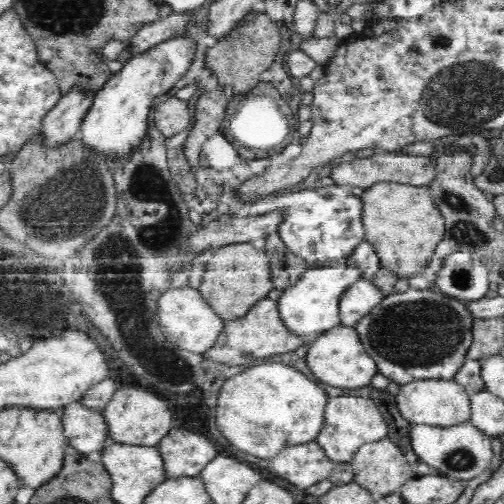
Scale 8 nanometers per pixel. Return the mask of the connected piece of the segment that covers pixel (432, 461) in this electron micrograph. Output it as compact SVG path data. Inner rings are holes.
M474 423L459 424L454 427L433 427L429 424L416 424L410 428L410 440L414 454L420 456L421 462L436 468L440 475L466 482L479 476L490 468L494 458L491 436L476 428Z

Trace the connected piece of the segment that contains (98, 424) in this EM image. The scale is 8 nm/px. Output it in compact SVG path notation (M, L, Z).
M82 401L68 404L61 419L68 444L82 454L101 452L110 442L104 415L88 408Z

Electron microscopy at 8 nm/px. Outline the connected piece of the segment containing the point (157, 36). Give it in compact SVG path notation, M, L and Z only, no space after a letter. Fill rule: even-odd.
M173 13L154 22L147 23L138 30L130 44L126 46L134 55L150 50L160 44L166 37L188 28L188 13Z

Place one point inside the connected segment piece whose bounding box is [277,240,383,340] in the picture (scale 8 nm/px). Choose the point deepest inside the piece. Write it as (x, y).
(309, 308)

